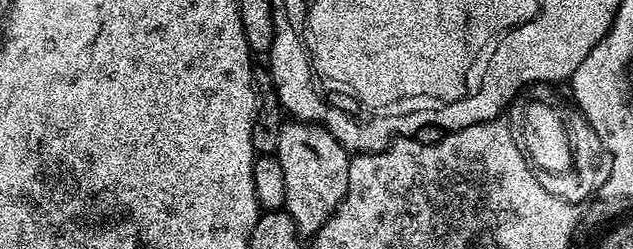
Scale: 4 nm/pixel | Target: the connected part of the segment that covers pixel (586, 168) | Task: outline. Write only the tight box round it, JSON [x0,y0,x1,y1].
[494,84,610,210]

